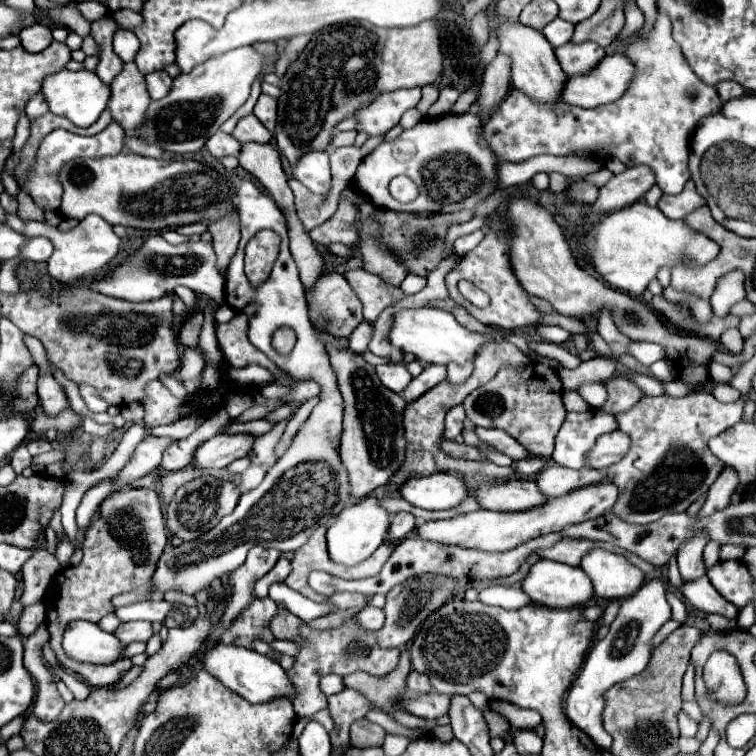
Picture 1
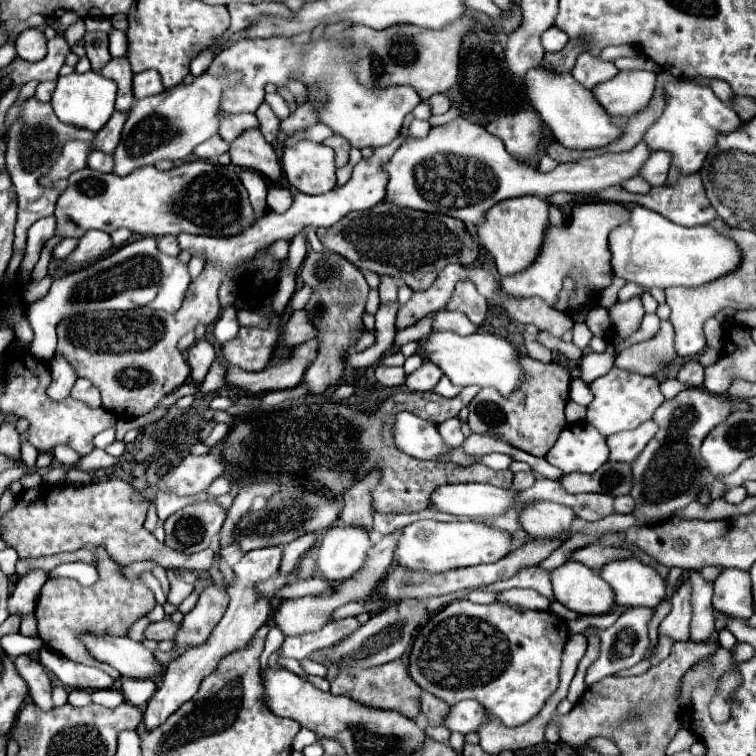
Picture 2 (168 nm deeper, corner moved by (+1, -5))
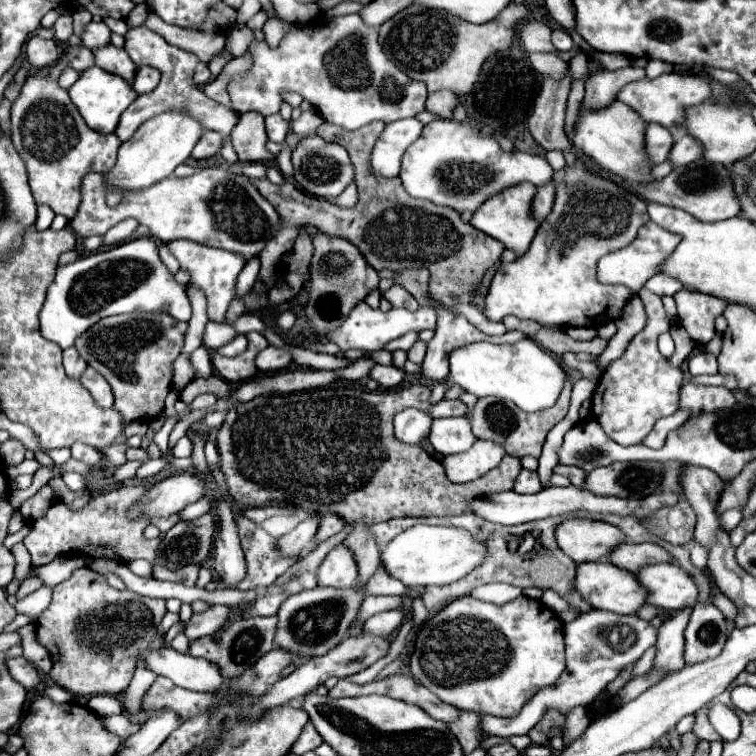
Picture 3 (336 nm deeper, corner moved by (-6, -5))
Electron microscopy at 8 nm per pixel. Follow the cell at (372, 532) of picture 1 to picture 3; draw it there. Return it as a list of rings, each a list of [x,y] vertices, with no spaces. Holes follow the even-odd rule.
[[[338,544],[328,552],[318,570],[318,584],[332,588],[348,588],[358,580],[358,564],[354,562],[354,554],[350,554],[348,546]]]

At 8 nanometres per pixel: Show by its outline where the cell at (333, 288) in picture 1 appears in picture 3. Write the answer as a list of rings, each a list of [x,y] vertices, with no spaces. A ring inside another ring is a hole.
[[[268,346],[266,350],[262,350],[256,358],[256,366],[260,372],[278,372],[278,370],[286,370],[292,366],[292,356],[288,350],[284,348],[276,348],[276,346]]]

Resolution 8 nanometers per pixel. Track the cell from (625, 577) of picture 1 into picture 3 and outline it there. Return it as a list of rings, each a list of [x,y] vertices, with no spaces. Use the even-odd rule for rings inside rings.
[[[652,564],[642,566],[642,570],[636,572],[638,582],[646,586],[648,592],[648,604],[674,612],[686,606],[696,604],[698,588],[694,580],[676,564]]]

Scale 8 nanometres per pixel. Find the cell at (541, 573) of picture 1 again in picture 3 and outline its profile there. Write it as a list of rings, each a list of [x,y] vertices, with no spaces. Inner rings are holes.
[[[582,562],[582,564],[578,564],[574,588],[582,594],[582,598],[592,608],[608,610],[614,614],[634,614],[646,600],[646,590],[638,584],[636,576],[618,568],[618,566],[612,566],[610,562]]]

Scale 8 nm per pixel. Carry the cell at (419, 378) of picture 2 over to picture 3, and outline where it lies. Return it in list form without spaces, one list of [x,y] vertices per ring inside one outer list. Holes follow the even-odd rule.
[[[438,308],[438,328],[434,338],[428,342],[428,352],[422,362],[422,376],[430,382],[444,382],[448,378],[448,354],[454,348],[482,342],[490,336],[474,328],[464,316],[456,316],[444,308]]]

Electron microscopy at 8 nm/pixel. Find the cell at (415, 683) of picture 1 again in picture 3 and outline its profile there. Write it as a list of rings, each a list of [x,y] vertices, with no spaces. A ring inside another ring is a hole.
[[[468,710],[458,712],[458,718],[454,722],[448,722],[448,726],[450,726],[450,732],[456,734],[456,738],[466,754],[472,752],[476,748],[478,740],[484,736],[478,730],[478,716],[474,712],[468,712]]]

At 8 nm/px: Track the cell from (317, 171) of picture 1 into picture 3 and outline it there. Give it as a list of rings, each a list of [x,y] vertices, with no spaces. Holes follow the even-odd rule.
[[[320,136],[302,140],[292,150],[292,164],[294,164],[294,178],[296,178],[296,182],[308,194],[314,194],[314,196],[320,196],[320,198],[336,198],[338,194],[342,194],[342,190],[350,182],[354,182],[354,170],[352,170],[348,152],[340,144],[326,142]]]

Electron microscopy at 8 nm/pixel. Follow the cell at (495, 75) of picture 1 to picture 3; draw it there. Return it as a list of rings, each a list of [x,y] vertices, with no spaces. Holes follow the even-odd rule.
[[[530,52],[528,54],[528,62],[532,64],[532,68],[544,76],[554,76],[554,78],[562,78],[568,72],[568,62],[560,60],[554,54],[548,52]]]

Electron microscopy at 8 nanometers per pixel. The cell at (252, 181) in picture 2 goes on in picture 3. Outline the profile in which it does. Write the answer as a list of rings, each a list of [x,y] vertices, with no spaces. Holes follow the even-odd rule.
[[[252,162],[252,164],[244,164],[242,172],[250,178],[266,178],[266,166],[260,162]]]

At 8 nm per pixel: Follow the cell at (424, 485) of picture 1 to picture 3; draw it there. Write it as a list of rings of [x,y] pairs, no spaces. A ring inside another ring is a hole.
[[[566,486],[566,488],[542,488],[538,494],[518,494],[514,490],[508,492],[498,492],[494,496],[478,498],[470,502],[472,514],[486,518],[488,522],[496,524],[524,524],[524,522],[534,522],[540,518],[548,516],[560,516],[560,514],[570,514],[576,510],[588,510],[588,512],[608,512],[608,514],[620,514],[626,516],[630,514],[628,500],[624,498],[614,498],[614,496],[596,496],[588,490],[580,490],[576,486]]]

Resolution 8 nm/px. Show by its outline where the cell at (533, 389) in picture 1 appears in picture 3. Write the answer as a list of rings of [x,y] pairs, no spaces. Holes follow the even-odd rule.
[[[568,376],[566,386],[562,388],[562,394],[560,394],[558,402],[550,410],[540,410],[540,412],[534,412],[534,414],[526,414],[526,412],[518,410],[518,406],[514,406],[514,402],[506,402],[502,398],[480,398],[476,402],[474,412],[472,412],[472,418],[470,418],[474,436],[476,438],[482,438],[482,440],[492,440],[492,442],[502,444],[504,450],[510,456],[522,458],[522,456],[528,454],[528,456],[540,458],[540,452],[542,452],[542,444],[546,440],[546,434],[550,432],[550,428],[554,424],[558,424],[566,416],[572,384],[574,384],[574,378]]]

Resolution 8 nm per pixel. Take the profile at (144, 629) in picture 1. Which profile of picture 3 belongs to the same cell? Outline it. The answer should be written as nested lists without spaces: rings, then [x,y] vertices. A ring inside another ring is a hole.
[[[212,606],[202,614],[194,614],[186,624],[184,624],[184,634],[192,642],[196,638],[204,638],[216,630],[222,628],[222,624],[230,616],[230,606]]]

